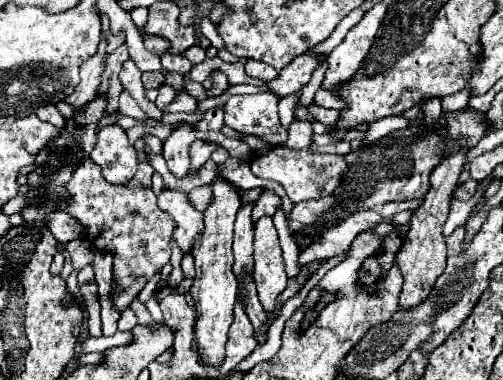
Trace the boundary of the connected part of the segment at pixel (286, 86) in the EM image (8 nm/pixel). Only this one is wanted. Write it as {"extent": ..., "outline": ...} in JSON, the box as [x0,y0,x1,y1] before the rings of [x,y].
{"extent":[265,53,319,97],"outline":[[[303,53],[303,55],[295,57],[287,67],[283,67],[279,71],[279,75],[273,81],[269,81],[265,87],[275,95],[285,97],[309,83],[311,73],[317,67],[317,63],[319,63],[319,57],[311,57],[311,55]]]}

